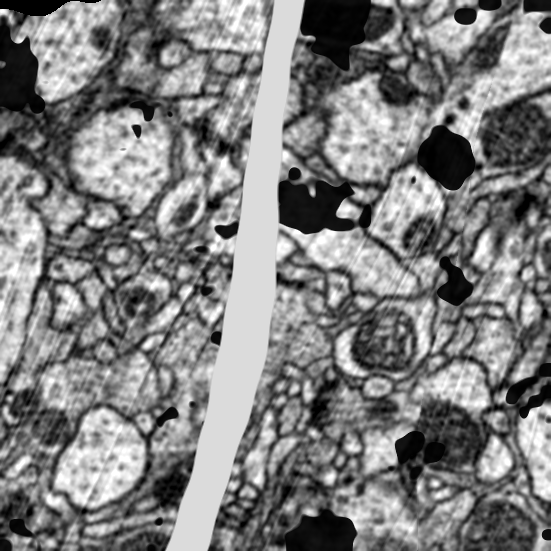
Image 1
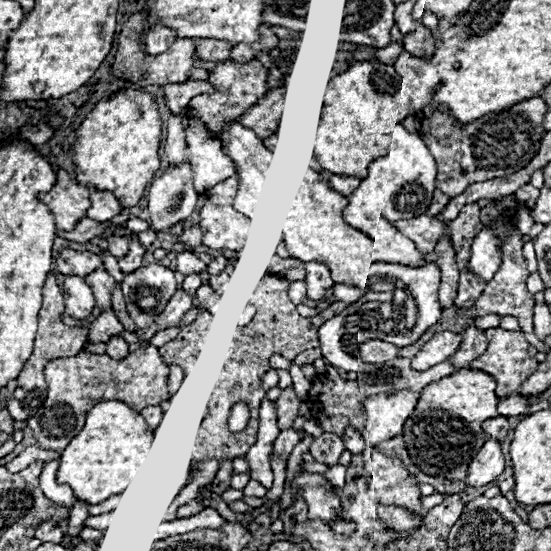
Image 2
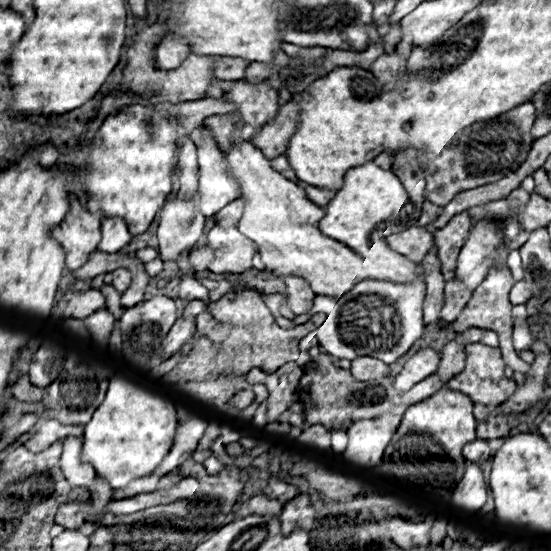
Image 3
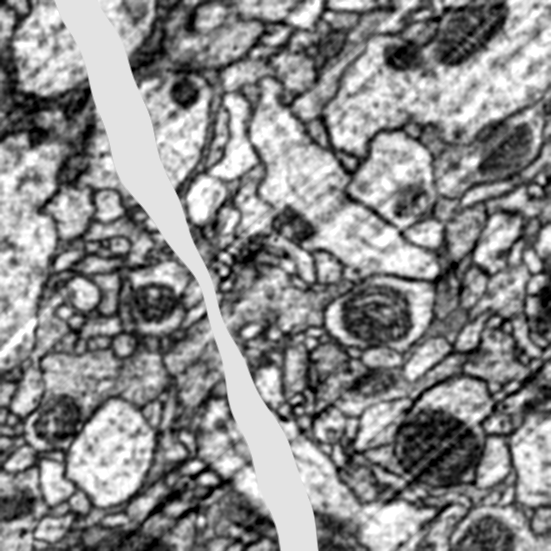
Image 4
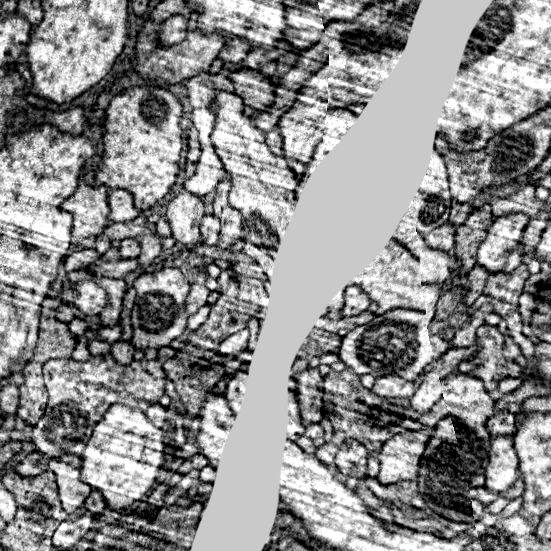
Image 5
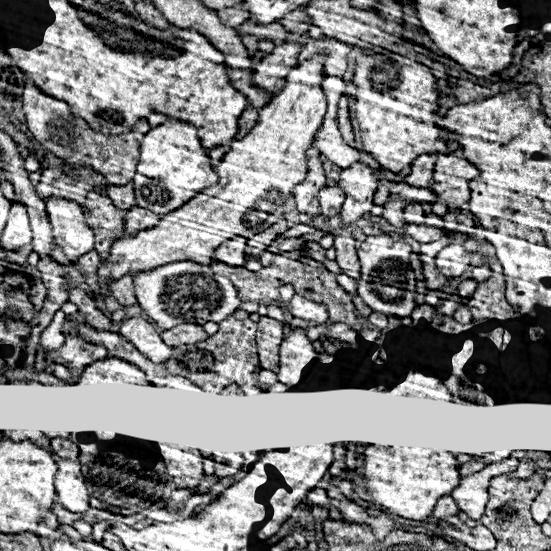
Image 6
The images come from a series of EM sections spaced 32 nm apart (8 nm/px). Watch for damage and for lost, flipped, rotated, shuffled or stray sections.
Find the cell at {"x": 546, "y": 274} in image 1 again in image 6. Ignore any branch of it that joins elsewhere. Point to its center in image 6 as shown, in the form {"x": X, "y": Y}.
{"x": 17, "y": 232}

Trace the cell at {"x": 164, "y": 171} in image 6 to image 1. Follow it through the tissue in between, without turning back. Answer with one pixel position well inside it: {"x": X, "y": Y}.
{"x": 413, "y": 198}

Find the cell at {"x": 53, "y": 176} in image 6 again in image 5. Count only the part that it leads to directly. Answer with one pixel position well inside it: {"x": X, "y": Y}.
{"x": 523, "y": 201}

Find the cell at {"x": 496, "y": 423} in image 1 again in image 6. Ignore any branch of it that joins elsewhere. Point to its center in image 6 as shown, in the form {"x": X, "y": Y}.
{"x": 68, "y": 451}

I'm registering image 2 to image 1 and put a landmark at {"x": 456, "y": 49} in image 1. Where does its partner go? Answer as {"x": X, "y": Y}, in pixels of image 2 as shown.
{"x": 451, "y": 12}

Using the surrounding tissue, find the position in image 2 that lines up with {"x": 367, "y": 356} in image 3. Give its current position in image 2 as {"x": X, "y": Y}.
{"x": 377, "y": 339}

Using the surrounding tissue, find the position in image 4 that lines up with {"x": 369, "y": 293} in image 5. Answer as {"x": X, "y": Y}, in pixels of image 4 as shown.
{"x": 341, "y": 259}

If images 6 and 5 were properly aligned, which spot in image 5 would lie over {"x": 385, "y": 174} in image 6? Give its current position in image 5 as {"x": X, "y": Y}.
{"x": 159, "y": 207}

